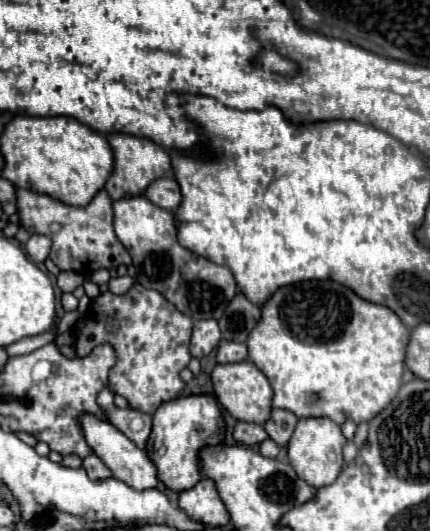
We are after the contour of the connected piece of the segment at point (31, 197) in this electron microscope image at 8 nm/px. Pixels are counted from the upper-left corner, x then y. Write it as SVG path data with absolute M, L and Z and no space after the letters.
M16 189L16 207L18 207L20 223L30 235L36 233L52 239L50 259L62 271L84 273L88 269L96 271L100 269L100 265L112 269L118 265L132 263L128 251L116 239L116 233L112 229L114 211L112 211L112 199L106 193L106 189L100 189L86 207L72 207L58 199L52 199L50 195L42 195L30 189Z

